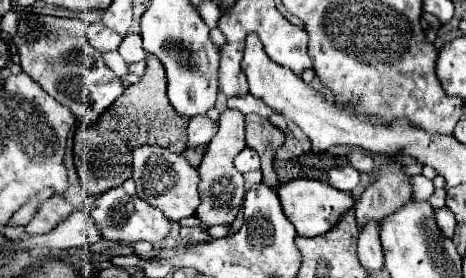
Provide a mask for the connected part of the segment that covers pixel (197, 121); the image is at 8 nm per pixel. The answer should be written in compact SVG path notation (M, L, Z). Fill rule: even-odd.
M194 116L188 124L188 146L206 146L218 132L218 124L206 116Z

